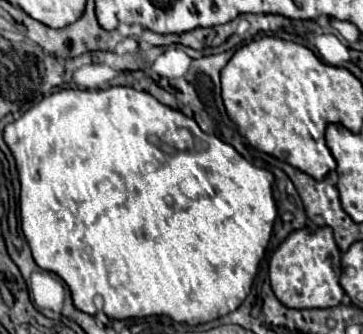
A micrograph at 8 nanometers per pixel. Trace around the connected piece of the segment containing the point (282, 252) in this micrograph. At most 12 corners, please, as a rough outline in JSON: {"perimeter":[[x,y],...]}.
{"perimeter":[[327,227],[293,231],[269,261],[291,309],[335,307],[341,251]]}

